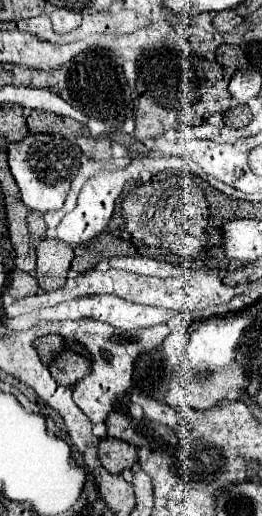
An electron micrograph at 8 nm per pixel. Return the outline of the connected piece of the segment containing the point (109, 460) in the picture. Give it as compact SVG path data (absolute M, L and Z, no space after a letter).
M107 436L107 438L99 440L97 456L99 456L103 468L107 468L111 474L119 474L137 462L137 448L127 442Z

